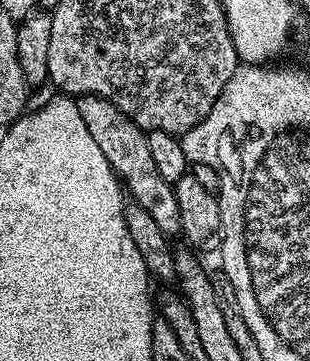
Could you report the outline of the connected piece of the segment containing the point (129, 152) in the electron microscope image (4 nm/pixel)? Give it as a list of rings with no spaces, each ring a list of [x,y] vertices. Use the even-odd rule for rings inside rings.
[[[83,95],[77,99],[77,104],[79,114],[83,116],[83,121],[87,124],[91,138],[99,144],[99,150],[103,152],[103,157],[107,157],[111,169],[121,180],[128,196],[150,214],[165,235],[180,236],[179,204],[175,202],[173,184],[168,183],[159,173],[158,166],[151,157],[147,133],[142,127],[135,125],[135,121],[127,117],[127,113],[123,113],[115,105],[111,105],[111,101],[103,97]]]

